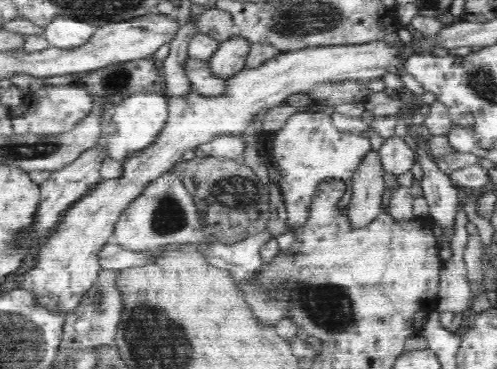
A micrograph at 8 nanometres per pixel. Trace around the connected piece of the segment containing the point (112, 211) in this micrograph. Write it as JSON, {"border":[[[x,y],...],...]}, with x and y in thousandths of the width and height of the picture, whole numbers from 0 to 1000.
{"border":[[[753,108],[742,117],[706,117],[686,119],[680,125],[646,125],[620,127],[590,141],[561,144],[547,160],[539,160],[519,184],[489,187],[475,195],[455,217],[457,255],[441,263],[408,263],[388,249],[388,241],[362,263],[338,260],[338,331],[324,350],[314,382],[300,401],[288,407],[284,417],[268,417],[247,434],[247,466],[239,482],[205,485],[155,547],[143,556],[143,564],[127,580],[121,604],[91,645],[85,667],[74,686],[70,721],[46,743],[38,780],[48,775],[50,786],[70,789],[80,829],[99,835],[125,835],[131,856],[139,856],[159,832],[167,816],[167,797],[175,797],[189,767],[195,762],[203,737],[201,683],[217,661],[217,650],[229,629],[229,607],[237,585],[268,539],[276,537],[288,512],[304,493],[312,491],[328,469],[340,466],[346,450],[366,434],[368,417],[376,407],[394,407],[402,390],[425,385],[429,374],[445,363],[487,366],[517,304],[565,287],[581,260],[600,249],[614,249],[624,236],[636,236],[648,225],[690,225],[692,220],[728,220],[738,222],[753,211],[765,211],[773,201],[791,190],[791,168],[805,157],[807,144],[815,138],[815,119],[807,114],[803,130],[789,130],[775,117],[775,108]]]}

